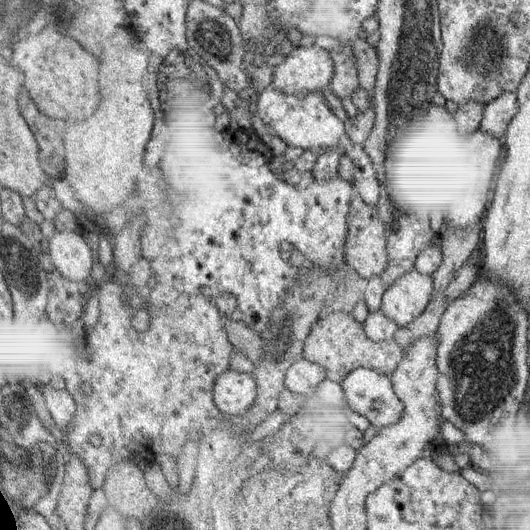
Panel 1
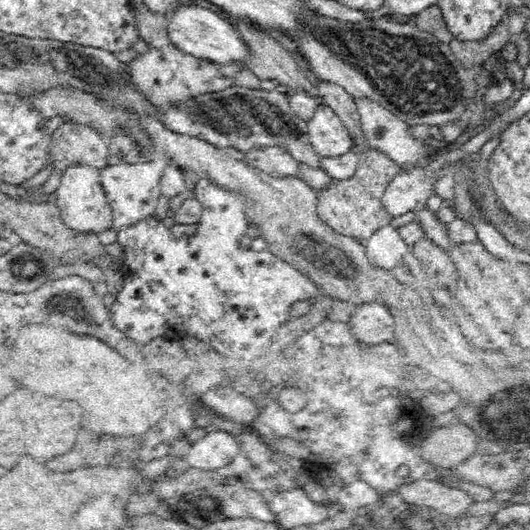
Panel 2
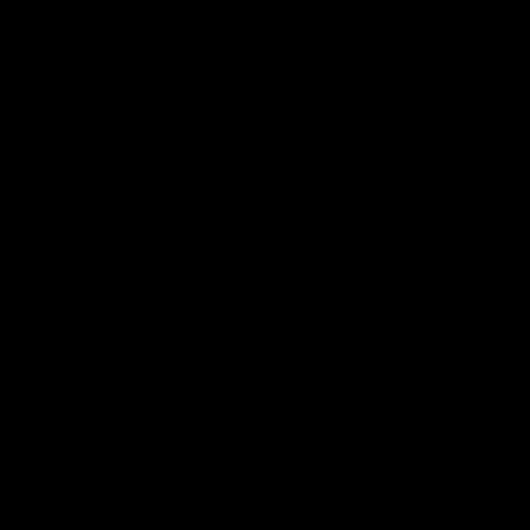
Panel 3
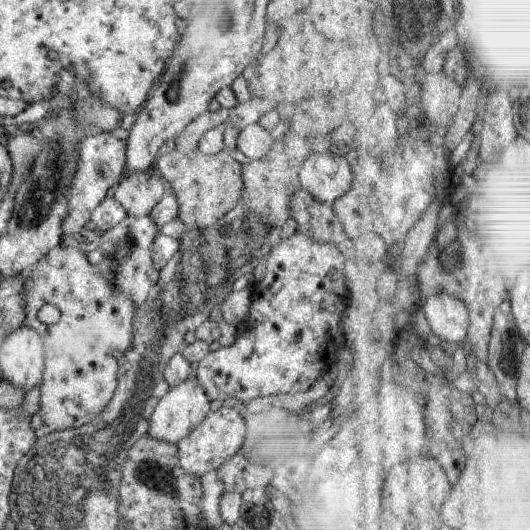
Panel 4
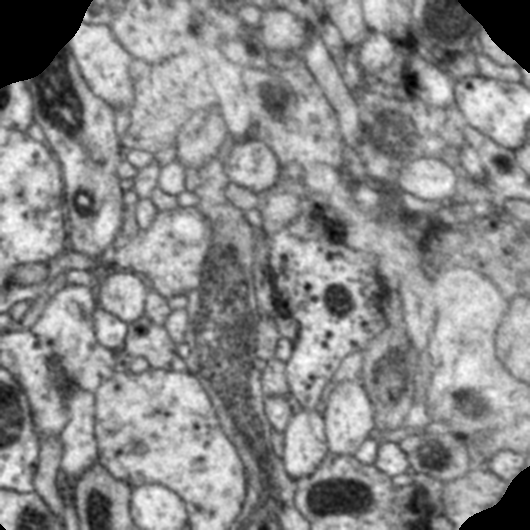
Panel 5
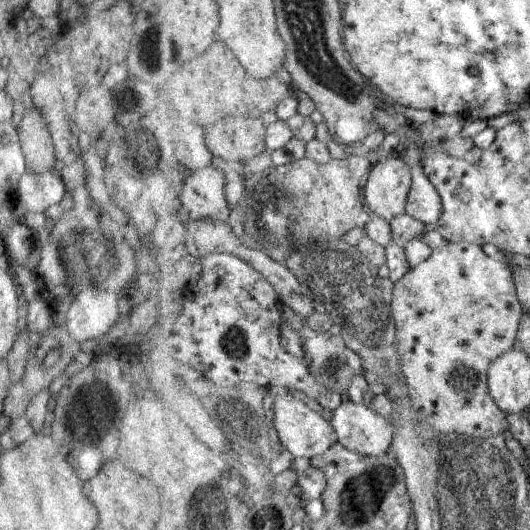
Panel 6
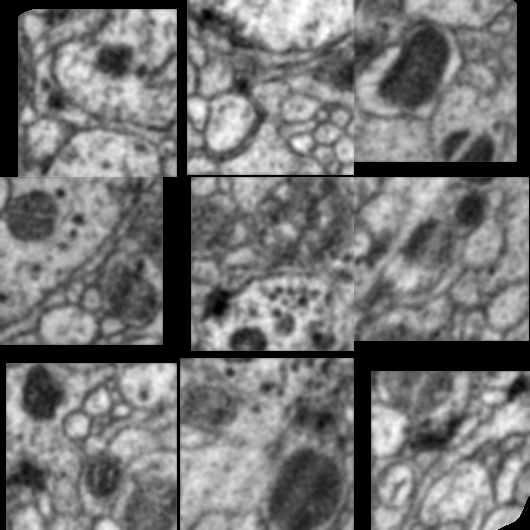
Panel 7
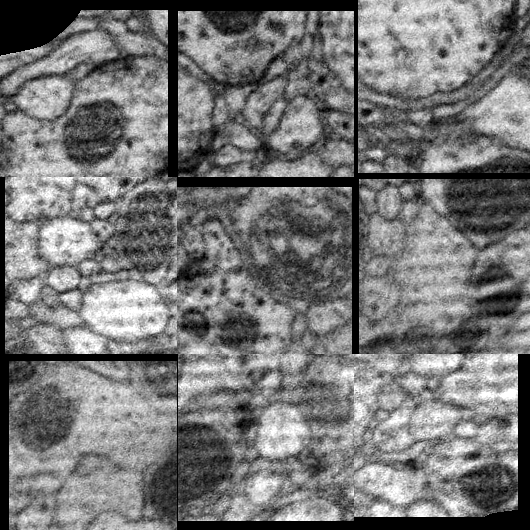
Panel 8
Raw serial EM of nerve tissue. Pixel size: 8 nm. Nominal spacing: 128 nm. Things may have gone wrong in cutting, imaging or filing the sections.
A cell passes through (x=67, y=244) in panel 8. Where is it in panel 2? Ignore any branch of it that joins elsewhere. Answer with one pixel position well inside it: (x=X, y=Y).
(x=132, y=191)

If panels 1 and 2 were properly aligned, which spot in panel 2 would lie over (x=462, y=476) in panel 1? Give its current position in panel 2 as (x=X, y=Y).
(x=514, y=120)

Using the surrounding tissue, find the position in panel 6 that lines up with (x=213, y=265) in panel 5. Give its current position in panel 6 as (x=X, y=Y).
(x=302, y=229)

